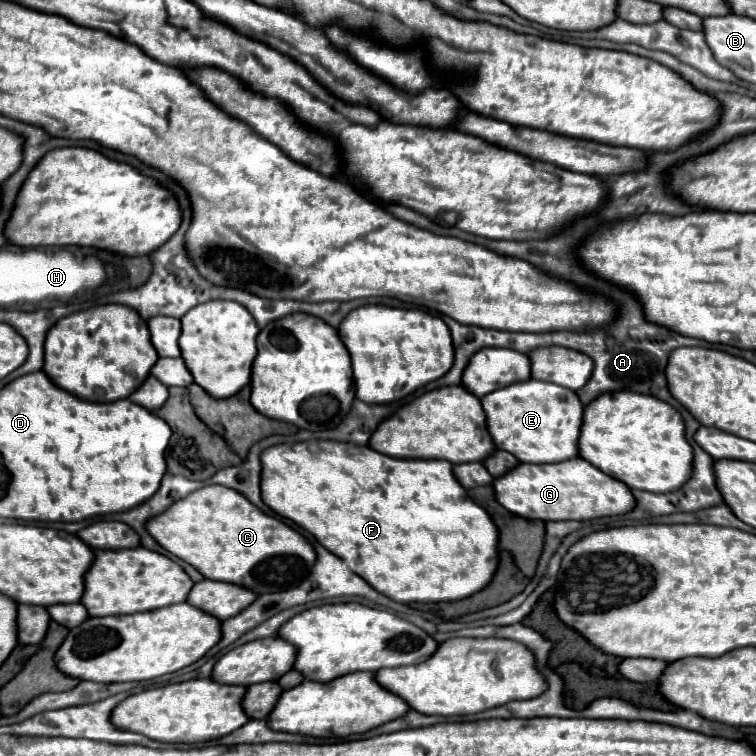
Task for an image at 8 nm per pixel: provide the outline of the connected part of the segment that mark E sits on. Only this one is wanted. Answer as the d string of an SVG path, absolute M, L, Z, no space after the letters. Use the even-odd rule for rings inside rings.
M530 378L484 396L482 406L496 446L512 452L520 462L552 464L578 456L584 406L576 392L552 382Z

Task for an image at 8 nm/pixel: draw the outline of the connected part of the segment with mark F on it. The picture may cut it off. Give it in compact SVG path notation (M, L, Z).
M332 440L278 444L262 452L262 496L280 516L316 536L374 590L396 602L456 602L490 584L498 570L498 528L456 480L448 460L404 460Z

